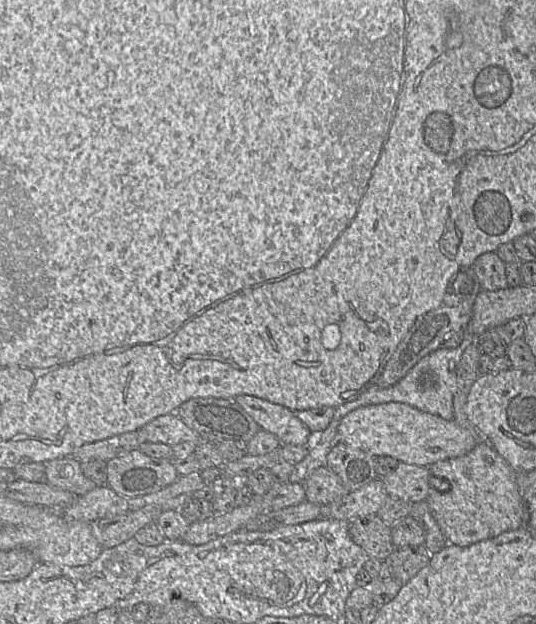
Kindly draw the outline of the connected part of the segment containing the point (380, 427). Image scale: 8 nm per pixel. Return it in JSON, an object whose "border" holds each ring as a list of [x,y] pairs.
{"border":[[[387,402],[355,409],[345,415],[338,426],[338,443],[346,443],[374,457],[391,456],[399,462],[425,467],[440,460],[465,455],[477,445],[479,439],[480,436],[475,431],[460,427],[454,420],[447,421],[400,402]]]}

